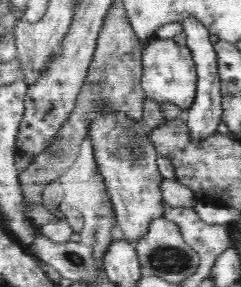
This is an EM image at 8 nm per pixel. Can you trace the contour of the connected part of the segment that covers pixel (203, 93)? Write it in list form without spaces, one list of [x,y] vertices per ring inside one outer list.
[[[188,17],[182,21],[184,33],[186,33],[186,44],[188,50],[192,51],[192,58],[195,61],[197,71],[197,92],[192,107],[184,114],[186,124],[190,128],[190,134],[194,140],[206,139],[216,132],[218,124],[222,121],[222,96],[221,83],[217,68],[217,54],[210,42],[210,32],[197,19]]]

